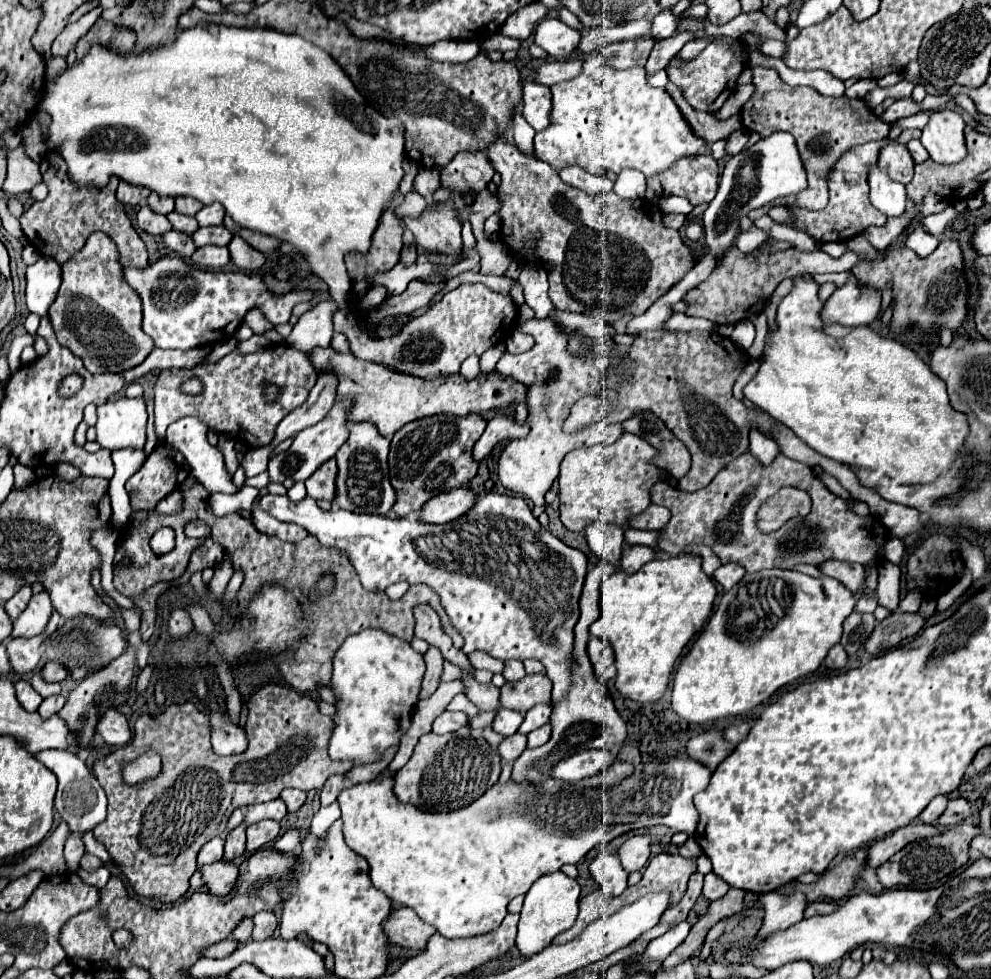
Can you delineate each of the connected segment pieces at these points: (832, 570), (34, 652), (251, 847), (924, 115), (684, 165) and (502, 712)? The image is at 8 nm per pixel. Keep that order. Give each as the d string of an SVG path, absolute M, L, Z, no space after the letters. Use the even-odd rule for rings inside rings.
M827 561L819 567L827 577L841 581L851 593L855 593L855 595L865 593L867 569L863 565L853 565L853 563L845 563L845 561Z
M31 637L31 639L11 639L7 643L7 655L11 661L11 667L17 673L29 673L37 667L41 659L41 637Z
M265 819L247 827L247 853L253 853L265 845L269 845L279 833L279 823Z
M933 109L931 111L919 111L907 119L899 119L893 123L893 127L901 127L901 129L923 129L923 125L929 121Z
M711 155L685 157L677 161L669 171L647 179L649 189L659 189L663 197L679 195L687 197L693 207L709 203L717 191L719 165Z
M499 709L495 715L495 721L493 721L493 731L501 733L505 737L513 735L513 733L517 733L521 721L523 721L521 713L517 713L513 709Z

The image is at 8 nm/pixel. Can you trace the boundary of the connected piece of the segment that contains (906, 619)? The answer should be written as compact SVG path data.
M923 599L921 609L917 613L903 613L903 611L893 611L887 619L879 621L875 631L865 643L867 653L871 655L881 655L893 647L897 647L903 639L917 635L925 621L935 613L935 599Z

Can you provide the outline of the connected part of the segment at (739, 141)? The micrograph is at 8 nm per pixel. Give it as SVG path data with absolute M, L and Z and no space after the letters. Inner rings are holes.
M739 129L734 131L729 137L726 147L726 152L728 155L736 155L741 151L749 140L749 132L747 130Z

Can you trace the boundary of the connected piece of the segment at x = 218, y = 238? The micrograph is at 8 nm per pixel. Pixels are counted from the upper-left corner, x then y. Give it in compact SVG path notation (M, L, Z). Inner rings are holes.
M217 225L217 227L199 227L191 237L197 247L205 247L205 245L227 245L233 235L223 225Z

